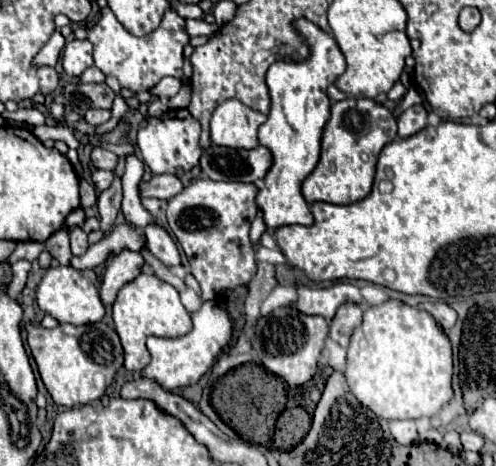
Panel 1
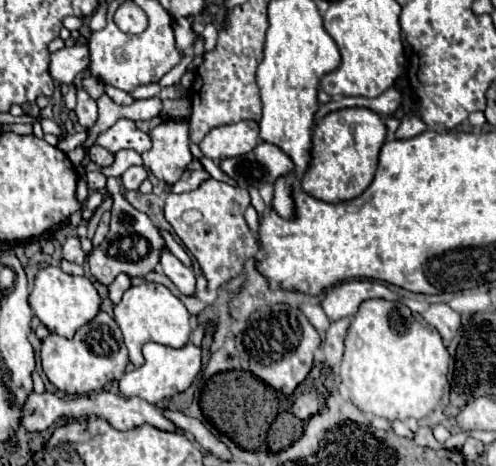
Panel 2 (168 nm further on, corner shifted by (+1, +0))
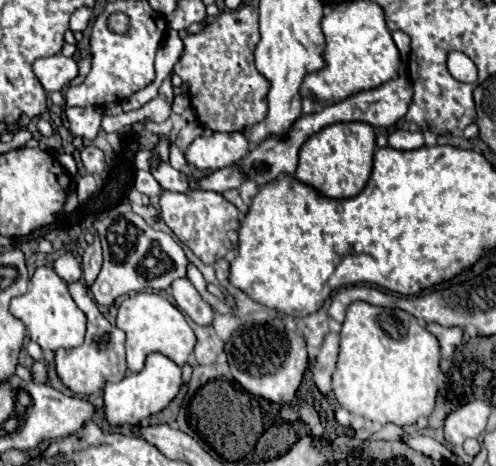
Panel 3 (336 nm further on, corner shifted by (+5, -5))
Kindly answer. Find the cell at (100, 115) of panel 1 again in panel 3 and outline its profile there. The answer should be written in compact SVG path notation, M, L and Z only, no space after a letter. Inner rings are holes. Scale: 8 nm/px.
M66 108L66 118L68 118L68 128L74 136L80 136L84 140L94 140L100 132L100 122L102 122L104 110L102 108Z

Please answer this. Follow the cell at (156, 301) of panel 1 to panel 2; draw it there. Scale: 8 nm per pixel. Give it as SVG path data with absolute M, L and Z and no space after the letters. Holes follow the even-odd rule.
M142 283L136 287L130 287L122 301L114 307L114 321L122 329L124 343L128 347L128 357L134 367L140 367L144 363L142 357L142 345L148 341L156 341L168 347L184 347L190 339L190 313L184 307L184 303L164 285L158 283Z

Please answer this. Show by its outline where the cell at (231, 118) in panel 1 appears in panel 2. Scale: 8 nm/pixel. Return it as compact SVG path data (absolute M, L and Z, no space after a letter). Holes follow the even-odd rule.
M240 121L214 127L202 141L200 151L214 161L250 153L258 145L258 123Z

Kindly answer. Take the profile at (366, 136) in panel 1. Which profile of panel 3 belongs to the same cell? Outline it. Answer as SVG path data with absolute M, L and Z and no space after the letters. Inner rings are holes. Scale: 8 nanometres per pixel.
M338 122L326 126L302 144L294 176L328 198L352 198L362 192L372 174L374 148L376 140L370 124Z

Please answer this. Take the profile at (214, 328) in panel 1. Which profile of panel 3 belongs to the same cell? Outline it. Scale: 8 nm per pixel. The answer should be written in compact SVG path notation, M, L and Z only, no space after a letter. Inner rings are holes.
M150 354L146 366L138 374L128 374L116 384L104 386L104 418L110 426L136 426L138 422L150 418L164 410L182 386L182 370L170 358L162 354Z

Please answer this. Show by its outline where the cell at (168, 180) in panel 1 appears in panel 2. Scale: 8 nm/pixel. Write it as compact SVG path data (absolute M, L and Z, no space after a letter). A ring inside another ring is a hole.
M186 169L184 173L182 173L182 177L170 187L170 191L172 193L184 193L184 191L192 191L192 189L196 189L204 179L208 179L210 175L202 169L202 171L190 171L190 169Z

